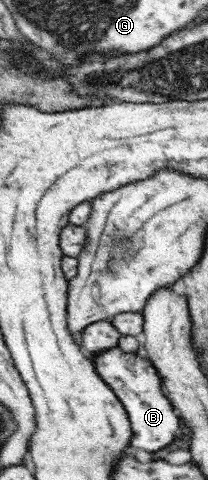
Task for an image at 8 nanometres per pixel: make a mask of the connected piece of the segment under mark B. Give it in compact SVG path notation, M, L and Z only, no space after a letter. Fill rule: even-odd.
M120 346L93 355L92 360L99 377L111 387L127 411L131 424L130 448L155 453L172 444L181 418L170 404L162 377L152 366L151 360L140 357L137 352L126 353Z

